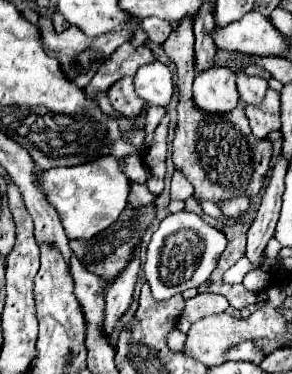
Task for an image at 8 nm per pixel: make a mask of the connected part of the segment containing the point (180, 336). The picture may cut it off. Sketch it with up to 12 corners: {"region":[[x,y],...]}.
{"region":[[173,329],[167,335],[171,351],[181,351],[185,343],[185,333]]}

